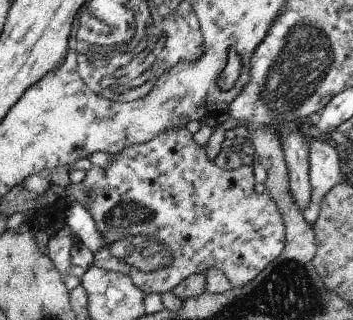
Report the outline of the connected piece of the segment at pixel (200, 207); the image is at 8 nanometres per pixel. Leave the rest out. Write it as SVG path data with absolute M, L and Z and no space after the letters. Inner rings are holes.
M171 128L149 142L125 148L123 152L113 155L109 168L93 165L85 173L82 182L89 194L89 214L95 220L100 238L103 238L103 248L94 254L92 265L130 276L133 284L143 290L145 295L150 292L167 293L188 276L205 274L211 268L221 270L232 287L241 288L257 278L257 274L267 268L283 252L285 246L285 226L273 198L266 192L258 194L254 189L254 160L246 160L235 170L221 170L214 160L207 158L205 148L195 142L193 134L186 128ZM137 234L145 234L156 248L158 244L165 246L173 256L171 264L161 270L144 272L115 258L109 252L111 244L119 238Z

